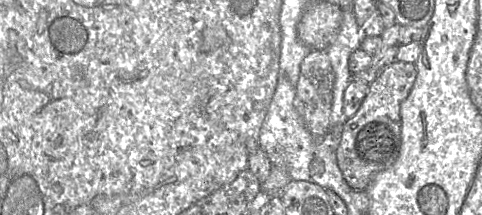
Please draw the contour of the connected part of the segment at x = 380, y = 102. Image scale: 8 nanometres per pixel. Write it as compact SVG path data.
M395 60L369 85L356 114L341 125L336 147L337 163L353 190L366 191L375 176L395 162L401 143L401 104L410 94L416 76L414 63Z

